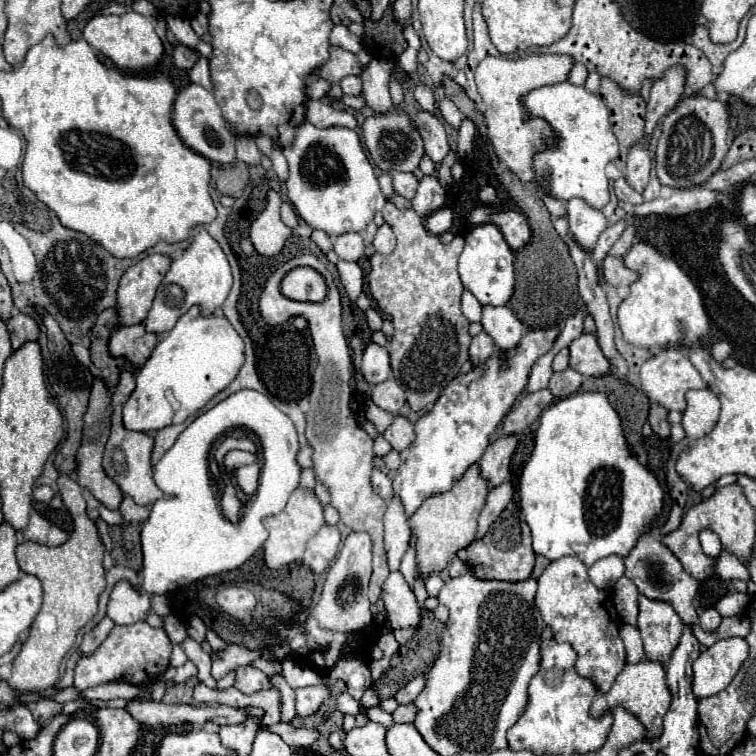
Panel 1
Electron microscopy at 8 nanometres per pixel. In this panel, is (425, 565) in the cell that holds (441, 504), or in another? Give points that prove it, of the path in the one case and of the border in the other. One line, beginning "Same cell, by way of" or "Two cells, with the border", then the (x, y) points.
Same cell, by way of (425, 534)

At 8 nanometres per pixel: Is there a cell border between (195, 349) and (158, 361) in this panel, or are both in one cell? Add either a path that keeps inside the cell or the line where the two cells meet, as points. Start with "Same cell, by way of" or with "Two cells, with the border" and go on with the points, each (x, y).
Same cell, by way of (168, 366)

